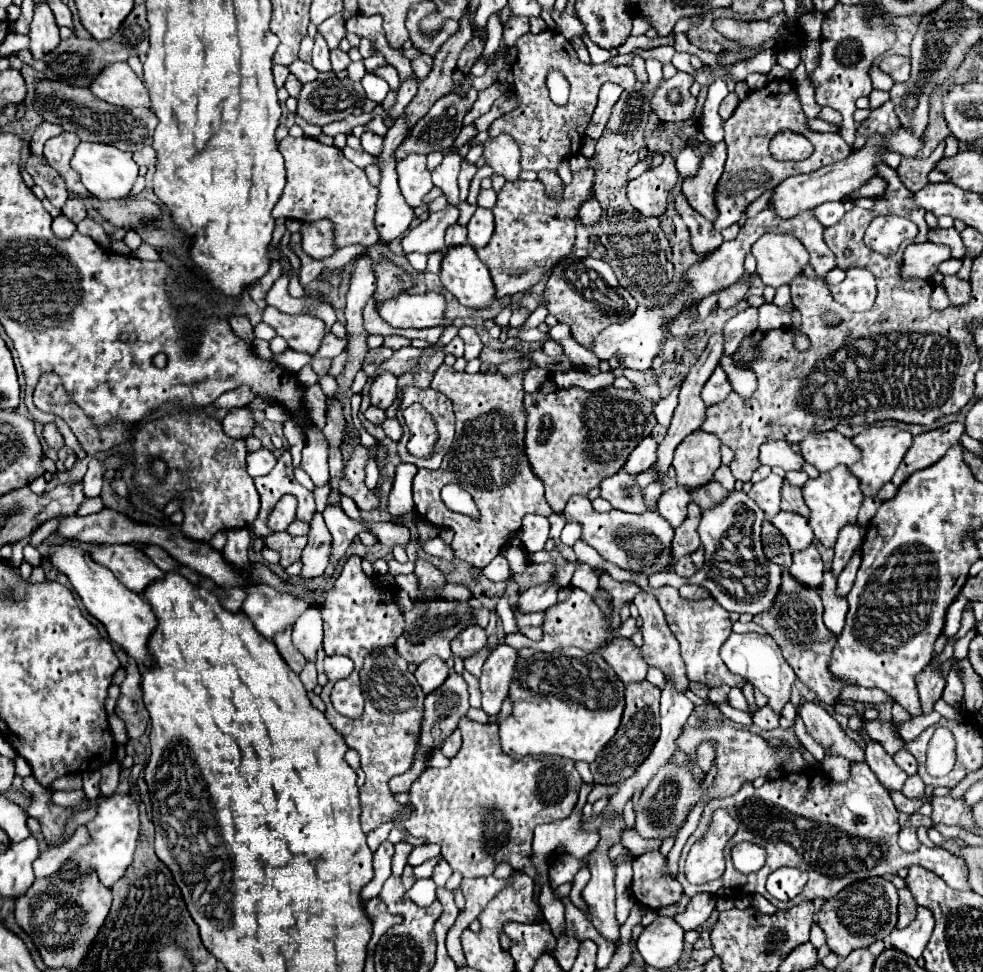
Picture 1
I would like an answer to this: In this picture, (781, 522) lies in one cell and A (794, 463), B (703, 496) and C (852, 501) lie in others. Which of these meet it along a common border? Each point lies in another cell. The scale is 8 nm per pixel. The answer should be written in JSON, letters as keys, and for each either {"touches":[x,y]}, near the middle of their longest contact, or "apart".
{"A":"apart","B":"apart","C":{"touches":[810,527]}}

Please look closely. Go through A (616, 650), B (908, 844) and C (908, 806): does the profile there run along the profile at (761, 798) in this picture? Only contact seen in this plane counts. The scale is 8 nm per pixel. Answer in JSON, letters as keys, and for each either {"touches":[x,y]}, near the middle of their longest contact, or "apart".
{"A":"apart","B":{"touches":[901,847]},"C":{"touches":[892,800]}}

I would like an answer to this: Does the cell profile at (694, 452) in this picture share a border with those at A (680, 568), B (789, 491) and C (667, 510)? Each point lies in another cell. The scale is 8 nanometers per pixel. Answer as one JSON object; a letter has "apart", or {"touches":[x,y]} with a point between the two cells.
{"A":"apart","B":"apart","C":{"touches":[683,487]}}

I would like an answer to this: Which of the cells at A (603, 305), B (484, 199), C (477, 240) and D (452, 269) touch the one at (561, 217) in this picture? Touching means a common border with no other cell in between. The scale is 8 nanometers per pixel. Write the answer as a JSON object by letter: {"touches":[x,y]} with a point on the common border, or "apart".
{"A":{"touches":[563,260]},"B":{"touches":[495,202]},"C":{"touches":[492,233]},"D":{"touches":[489,272]}}

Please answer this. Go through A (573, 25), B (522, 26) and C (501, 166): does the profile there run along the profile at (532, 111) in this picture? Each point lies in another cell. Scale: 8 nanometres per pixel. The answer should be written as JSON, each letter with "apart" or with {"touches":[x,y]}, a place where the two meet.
{"A":{"touches":[562,34]},"B":{"touches":[521,36]},"C":{"touches":[517,145]}}

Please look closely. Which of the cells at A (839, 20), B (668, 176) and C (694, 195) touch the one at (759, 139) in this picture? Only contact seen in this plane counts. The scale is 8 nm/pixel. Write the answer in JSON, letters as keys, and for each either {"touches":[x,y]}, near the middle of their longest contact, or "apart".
{"A":{"touches":[844,141]},"B":"apart","C":{"touches":[718,182]}}

